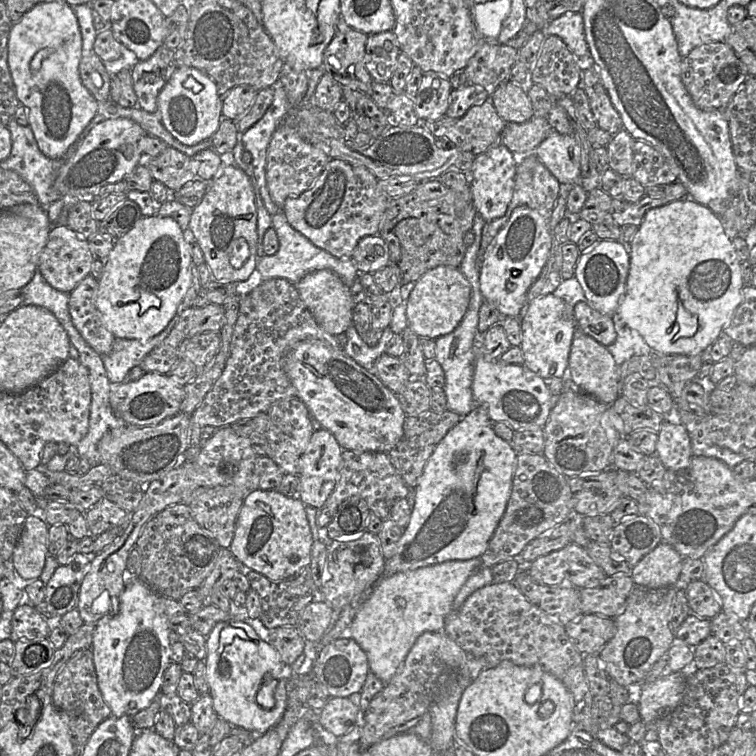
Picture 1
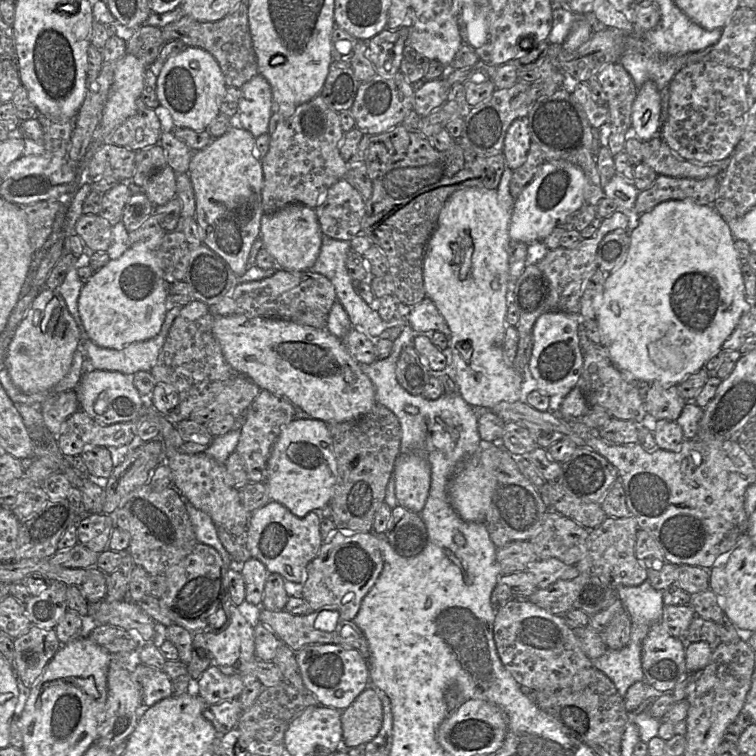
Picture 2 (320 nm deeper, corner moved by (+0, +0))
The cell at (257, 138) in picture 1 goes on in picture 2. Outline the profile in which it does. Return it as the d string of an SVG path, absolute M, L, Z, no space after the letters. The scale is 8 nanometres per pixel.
M261 74L246 82L241 90L237 125L249 131L255 138L268 133L270 118L274 112L274 100L269 82Z

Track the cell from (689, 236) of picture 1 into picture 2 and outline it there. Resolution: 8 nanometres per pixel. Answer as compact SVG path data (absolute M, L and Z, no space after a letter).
M667 200L640 215L637 227L629 232L630 246L624 262L607 274L601 295L600 306L596 310L601 343L614 365L630 378L649 383L659 382L664 387L679 385L688 376L702 369L707 361L722 350L722 344L733 332L746 310L746 294L734 245L734 237L726 221L712 205L697 204L690 200Z

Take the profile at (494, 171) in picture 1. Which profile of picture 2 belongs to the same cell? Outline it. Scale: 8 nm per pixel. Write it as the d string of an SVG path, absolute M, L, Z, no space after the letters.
M518 118L509 126L502 154L505 159L505 167L511 170L519 168L527 158L531 137L527 118Z

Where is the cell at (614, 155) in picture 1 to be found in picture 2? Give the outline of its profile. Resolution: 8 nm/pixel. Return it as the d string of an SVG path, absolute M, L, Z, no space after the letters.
M660 136L642 142L641 151L642 163L651 167L657 175L700 180L721 176L726 169L726 162L700 164L686 160L673 151Z

